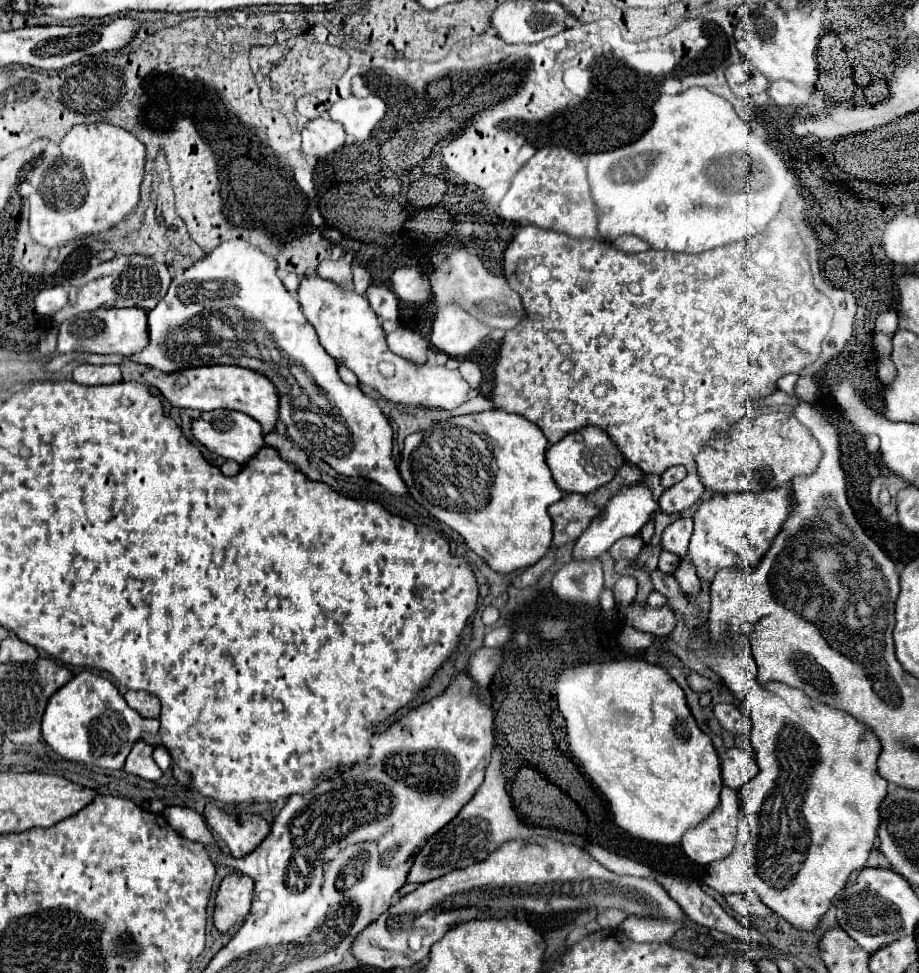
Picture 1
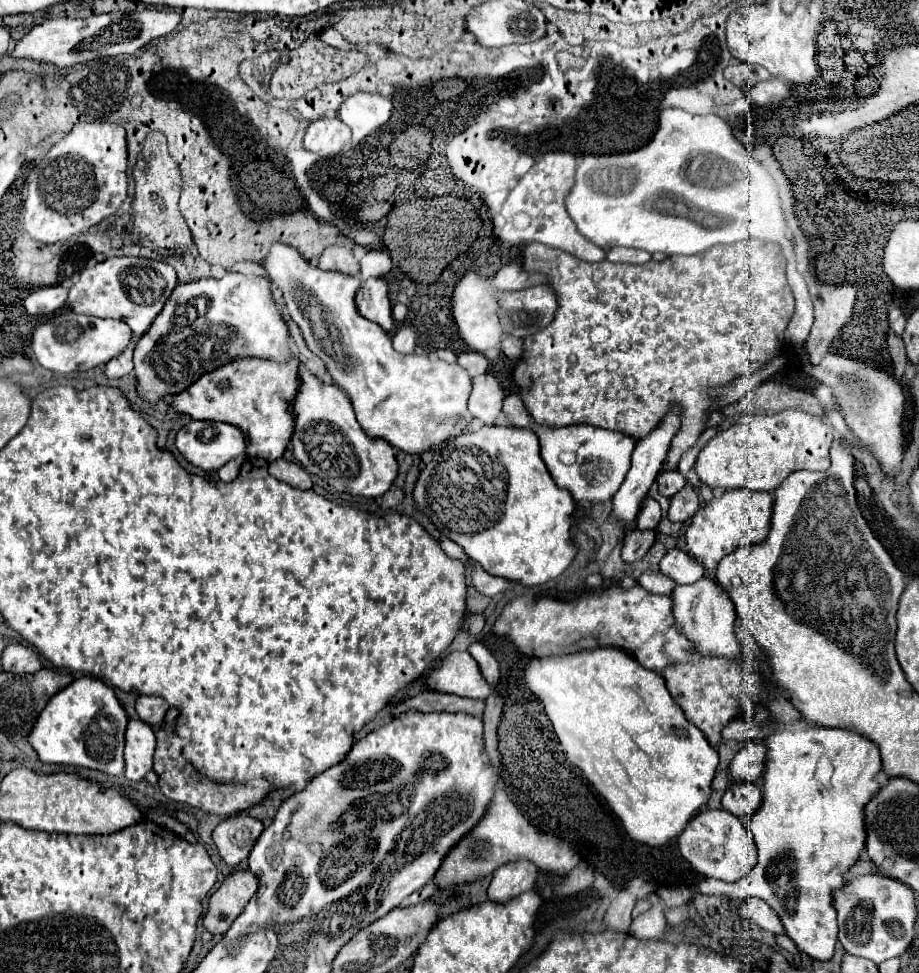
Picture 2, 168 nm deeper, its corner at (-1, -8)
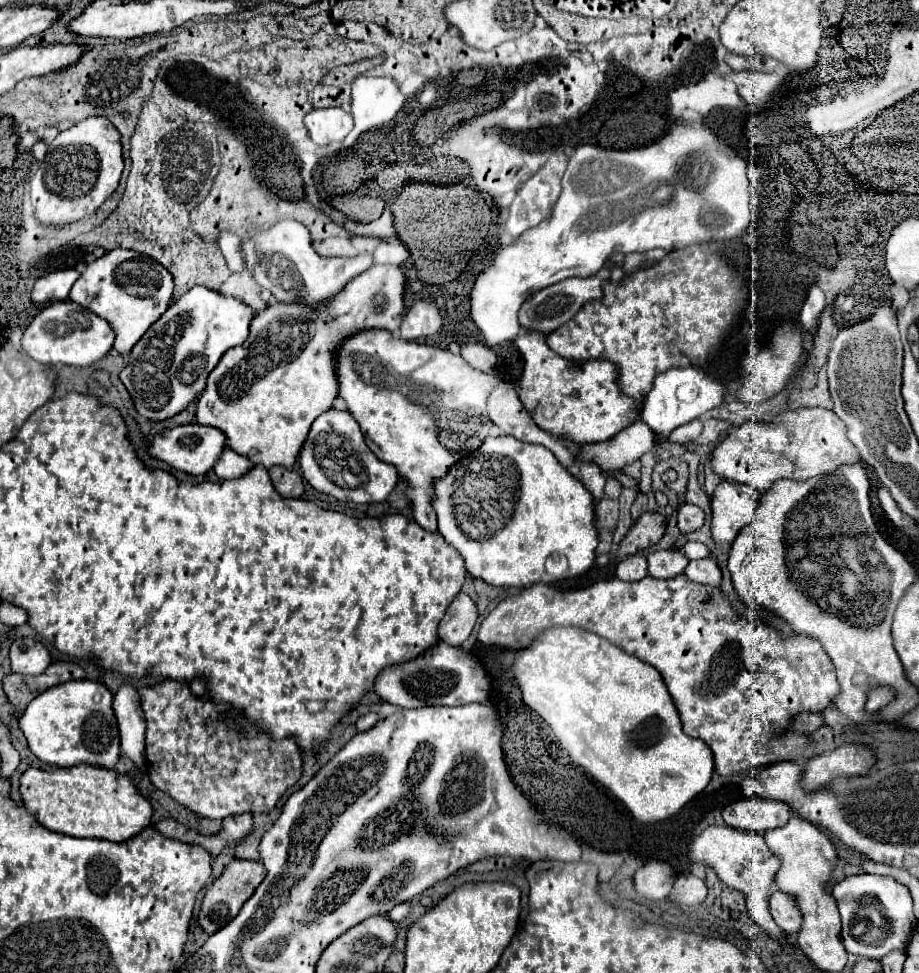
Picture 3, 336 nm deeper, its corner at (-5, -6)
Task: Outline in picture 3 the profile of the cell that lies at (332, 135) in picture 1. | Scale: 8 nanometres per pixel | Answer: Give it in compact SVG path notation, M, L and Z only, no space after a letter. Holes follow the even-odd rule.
M340 107L314 109L306 115L304 123L316 145L340 143L352 131L352 117L350 113L342 111Z

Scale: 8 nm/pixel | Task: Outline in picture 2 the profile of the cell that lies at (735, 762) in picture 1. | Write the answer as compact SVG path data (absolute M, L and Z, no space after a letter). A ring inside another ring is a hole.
M730 783L722 797L722 809L748 823L748 817L762 805L762 791L752 783Z

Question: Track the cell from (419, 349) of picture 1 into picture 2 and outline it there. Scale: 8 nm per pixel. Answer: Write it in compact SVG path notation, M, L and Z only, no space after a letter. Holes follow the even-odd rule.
M400 327L394 333L394 349L400 353L414 353L416 347L416 331L412 327Z

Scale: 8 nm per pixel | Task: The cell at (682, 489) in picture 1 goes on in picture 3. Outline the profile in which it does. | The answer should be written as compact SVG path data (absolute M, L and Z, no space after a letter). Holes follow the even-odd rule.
M684 503L678 509L678 527L682 533L696 531L704 525L704 511L692 503Z

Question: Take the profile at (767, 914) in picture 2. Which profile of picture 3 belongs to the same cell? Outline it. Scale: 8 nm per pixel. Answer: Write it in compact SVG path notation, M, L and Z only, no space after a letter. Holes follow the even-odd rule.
M774 891L770 897L770 913L776 925L786 935L792 935L800 929L800 909L796 907L796 901L792 901L790 895L784 895L782 891Z

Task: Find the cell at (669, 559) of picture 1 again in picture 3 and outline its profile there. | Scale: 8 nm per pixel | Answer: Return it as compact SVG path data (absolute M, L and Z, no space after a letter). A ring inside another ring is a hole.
M686 543L682 549L678 549L688 561L696 561L696 559L706 559L710 555L708 547L704 543Z

